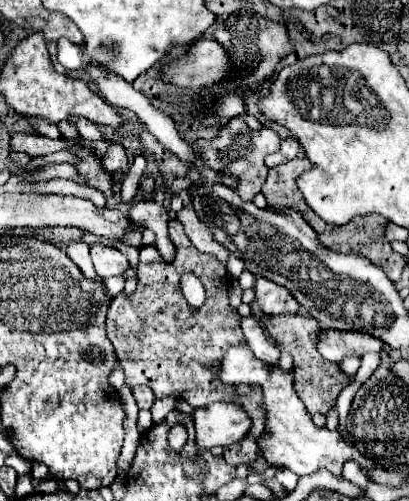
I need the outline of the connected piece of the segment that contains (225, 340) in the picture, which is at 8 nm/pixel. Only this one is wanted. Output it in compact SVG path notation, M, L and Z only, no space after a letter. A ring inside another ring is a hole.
M173 219L169 223L169 237L173 237L173 243L177 247L177 259L173 263L165 263L157 249L147 245L141 249L139 253L139 283L137 289L131 297L125 297L123 293L117 295L109 309L107 309L107 337L111 339L115 353L123 365L125 371L125 385L127 387L137 387L137 385L147 385L153 389L155 397L163 397L163 395L173 395L175 399L183 399L189 405L193 403L211 403L211 401L231 401L233 395L245 395L239 399L239 405L245 407L245 411L249 411L249 417L253 419L253 427L249 431L249 435L241 441L235 443L233 447L225 447L225 461L229 465L247 465L251 467L257 457L259 457L259 443L257 439L263 435L265 431L265 403L263 403L263 391L261 387L251 387L251 385L225 385L217 375L217 369L221 365L223 355L227 353L227 349L231 345L247 345L247 339L243 337L241 331L241 315L237 313L237 309L233 309L229 305L229 277L225 271L225 265L219 263L217 259L213 259L213 255L205 255L201 251L197 251L191 241L187 239L179 219ZM185 271L193 271L201 281L203 287L207 291L207 299L205 305L199 311L189 311L189 305L181 293L179 287L179 279Z

